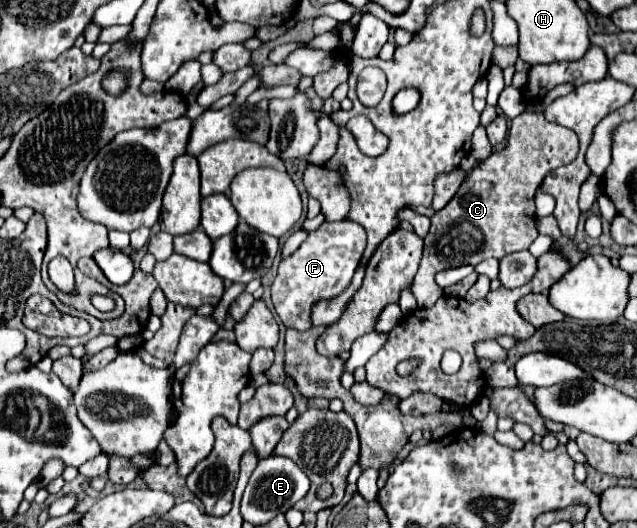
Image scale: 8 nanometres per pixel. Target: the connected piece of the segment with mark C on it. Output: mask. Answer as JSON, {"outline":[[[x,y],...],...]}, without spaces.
{"outline":[[[523,111],[521,115],[517,115],[509,125],[507,147],[501,151],[495,151],[489,159],[473,167],[467,173],[455,197],[431,217],[431,229],[425,237],[425,249],[423,249],[423,259],[417,271],[417,279],[429,281],[435,277],[435,273],[445,269],[453,269],[459,265],[475,267],[477,263],[485,259],[491,259],[491,257],[501,259],[507,253],[527,249],[539,235],[535,227],[535,203],[533,203],[539,183],[545,179],[547,169],[555,169],[559,165],[571,163],[577,151],[579,151],[579,141],[571,129],[559,127],[557,123],[547,121],[543,113],[539,111]]]}

